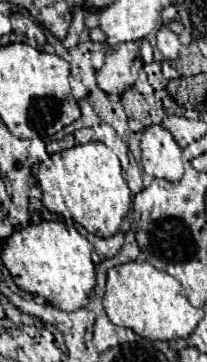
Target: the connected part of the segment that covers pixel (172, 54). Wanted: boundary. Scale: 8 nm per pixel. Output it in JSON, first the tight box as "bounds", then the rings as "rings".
{"bounds":[158,26,182,62],"rings":[[[162,26],[158,30],[158,50],[162,52],[162,56],[170,62],[176,62],[180,58],[180,48],[182,48],[182,44],[180,44],[178,36],[172,30],[168,30],[166,26]]]}

